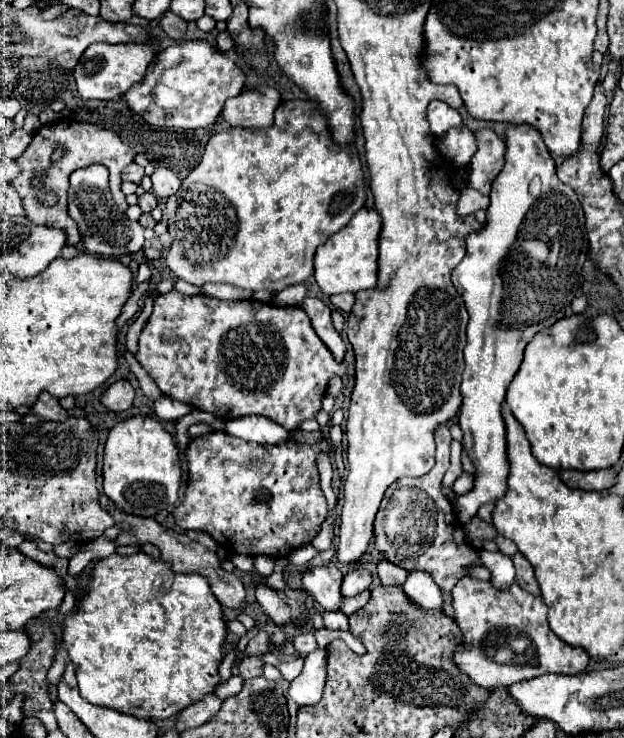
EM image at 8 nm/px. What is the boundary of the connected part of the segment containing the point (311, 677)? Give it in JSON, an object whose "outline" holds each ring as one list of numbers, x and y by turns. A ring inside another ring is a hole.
{"outline":[[318,649,306,655,302,673,290,683,290,697,298,705,314,705,322,697,326,679,326,651]]}

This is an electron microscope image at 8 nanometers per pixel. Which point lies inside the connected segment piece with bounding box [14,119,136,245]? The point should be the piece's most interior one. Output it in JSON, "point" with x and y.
{"point":[84,144]}

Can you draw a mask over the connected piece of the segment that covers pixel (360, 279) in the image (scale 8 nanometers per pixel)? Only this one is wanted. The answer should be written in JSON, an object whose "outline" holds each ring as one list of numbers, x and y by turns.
{"outline":[[362,207,350,223,332,235,326,243,316,249,314,255,314,279,322,293,356,293,376,283,376,261,378,261,378,235,382,229,382,219,376,209]]}

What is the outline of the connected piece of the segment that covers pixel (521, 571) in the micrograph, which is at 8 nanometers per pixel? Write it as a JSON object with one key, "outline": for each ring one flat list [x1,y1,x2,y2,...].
{"outline":[[516,553,512,561,514,561,514,567,516,567,516,583,518,583,524,591,528,591,528,593,532,593,532,595,540,595,540,587,538,587,538,583,536,583,534,569,532,569,530,563,524,559,524,555]]}

